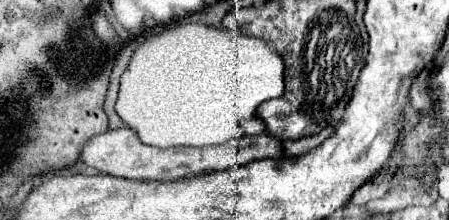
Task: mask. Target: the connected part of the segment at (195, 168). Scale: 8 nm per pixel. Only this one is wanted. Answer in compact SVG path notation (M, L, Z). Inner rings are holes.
M119 128L119 130L109 130L105 134L97 134L95 138L89 138L79 152L79 160L87 166L95 168L101 174L117 176L117 178L129 178L129 180L157 180L157 182L169 182L169 180L179 180L187 176L197 176L201 172L213 172L213 170L227 170L239 164L247 164L251 160L263 160L263 158L281 158L283 148L281 142L267 136L243 136L239 144L223 144L223 146L205 146L205 148L193 148L193 146L175 146L175 148L155 148L141 144L137 134L131 128Z

